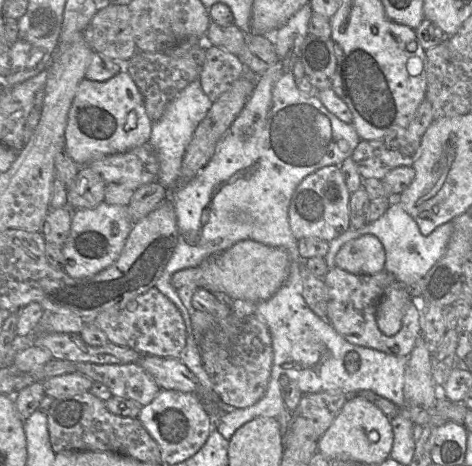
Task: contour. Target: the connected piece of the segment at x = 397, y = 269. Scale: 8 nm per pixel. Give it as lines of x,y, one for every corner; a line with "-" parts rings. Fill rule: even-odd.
397,197
391,203
392,205
376,221
358,229
350,227
347,231
329,242
329,250
324,257
329,269
336,267
335,256
345,243
365,234
374,235
380,240
385,250
385,270
393,274
401,284
411,284
422,279
445,255
453,232
452,221
440,225
429,235
423,235
416,221
399,204

